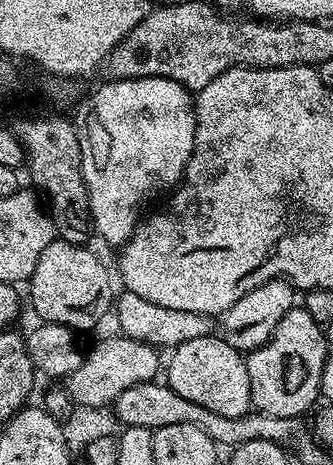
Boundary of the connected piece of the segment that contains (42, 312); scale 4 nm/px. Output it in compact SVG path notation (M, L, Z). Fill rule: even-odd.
M57 238L46 246L46 250L42 250L42 258L38 258L38 266L34 266L30 287L32 308L43 323L66 326L83 334L107 312L109 315L114 304L112 276L107 266L90 249L83 244L71 244Z

